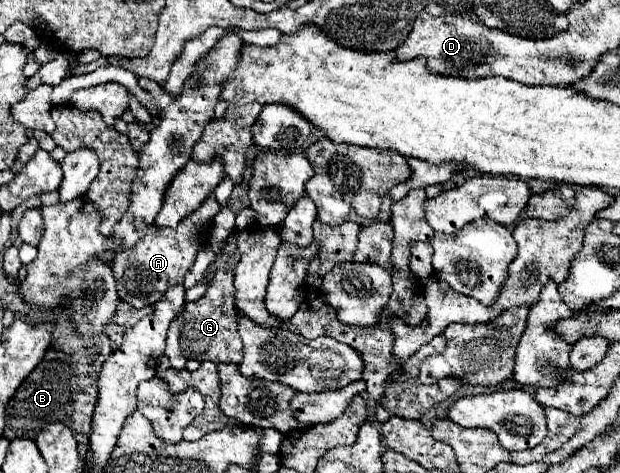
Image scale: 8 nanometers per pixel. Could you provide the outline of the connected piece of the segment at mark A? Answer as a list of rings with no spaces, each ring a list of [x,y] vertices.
[[[208,197],[198,211],[184,217],[176,229],[156,229],[154,225],[148,227],[148,233],[130,249],[122,249],[116,253],[112,261],[114,277],[118,295],[122,301],[130,303],[136,309],[142,309],[146,305],[154,305],[160,301],[160,297],[172,287],[184,281],[184,275],[194,263],[196,253],[200,247],[206,245],[206,231],[214,215],[220,211],[220,205],[214,197]]]

